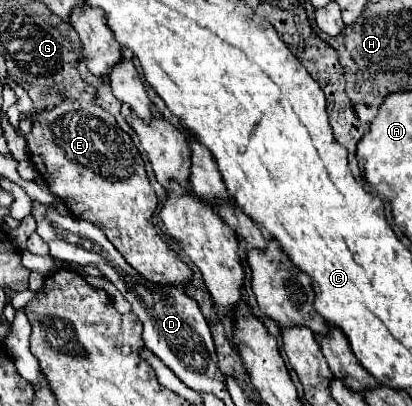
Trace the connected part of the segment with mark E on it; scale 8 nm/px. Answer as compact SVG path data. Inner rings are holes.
M64 99L58 107L42 113L32 113L32 131L26 135L26 143L30 149L30 157L34 167L40 171L48 187L54 195L62 197L64 205L78 219L86 219L100 227L104 235L114 243L114 247L122 253L122 257L144 277L156 283L188 283L192 277L192 269L178 257L172 247L164 243L164 239L156 233L152 223L152 213L156 211L156 193L148 183L144 161L134 147L130 135L118 127L116 119L104 111L96 103Z

